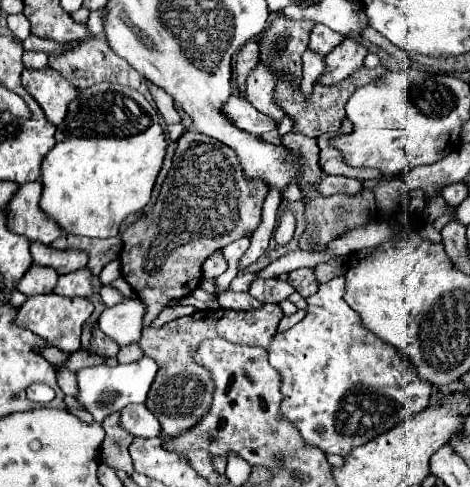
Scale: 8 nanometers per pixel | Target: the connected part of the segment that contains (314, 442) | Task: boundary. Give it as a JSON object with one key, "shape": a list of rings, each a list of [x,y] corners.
{"shape":[[[340,275],[340,277],[336,277],[336,279],[332,279],[332,281],[324,283],[324,285],[320,285],[318,293],[314,293],[312,297],[306,299],[306,303],[308,303],[308,309],[306,309],[308,313],[306,313],[306,317],[304,317],[298,325],[294,325],[292,329],[282,331],[282,333],[278,331],[278,333],[274,335],[270,347],[268,347],[268,353],[270,353],[270,363],[272,363],[272,367],[276,367],[276,369],[280,371],[280,375],[282,375],[282,389],[280,389],[280,391],[282,391],[282,395],[284,395],[284,401],[282,401],[282,405],[280,405],[280,417],[282,417],[284,421],[290,421],[290,423],[300,431],[300,437],[304,439],[306,445],[318,447],[318,449],[320,449],[322,453],[326,453],[326,455],[328,455],[328,453],[334,453],[334,455],[346,457],[354,447],[368,443],[368,441],[370,441],[372,437],[376,437],[378,433],[388,431],[388,429],[394,427],[398,421],[408,419],[408,417],[416,415],[420,409],[424,409],[424,407],[428,405],[428,401],[430,401],[432,385],[426,383],[424,379],[420,379],[418,373],[416,373],[416,367],[414,367],[412,363],[404,361],[402,355],[400,355],[394,347],[390,347],[388,343],[384,343],[380,337],[372,335],[370,331],[364,331],[364,327],[360,327],[360,317],[356,315],[356,311],[352,311],[352,309],[344,303],[342,297],[344,297],[344,275]]]}

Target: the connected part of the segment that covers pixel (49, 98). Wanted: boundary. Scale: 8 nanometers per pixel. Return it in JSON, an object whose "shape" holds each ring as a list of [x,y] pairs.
{"shape":[[[50,67],[26,69],[22,79],[24,79],[24,87],[44,109],[48,121],[60,125],[64,121],[70,101],[76,99],[78,89],[72,83],[68,83],[60,73],[52,71]]]}

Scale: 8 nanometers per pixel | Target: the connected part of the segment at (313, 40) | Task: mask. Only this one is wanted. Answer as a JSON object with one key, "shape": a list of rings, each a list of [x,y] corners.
{"shape":[[[316,23],[310,35],[310,49],[318,51],[318,53],[330,53],[334,47],[338,47],[344,41],[344,37],[332,29],[328,29],[322,23]]]}

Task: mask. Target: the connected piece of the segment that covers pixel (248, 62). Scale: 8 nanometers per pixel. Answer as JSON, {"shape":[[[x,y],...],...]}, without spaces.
{"shape":[[[250,41],[248,45],[244,45],[236,57],[236,81],[240,85],[240,95],[244,93],[244,81],[248,77],[248,73],[252,71],[252,67],[258,63],[258,43]]]}

